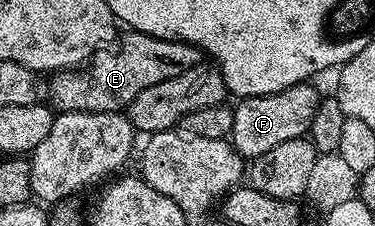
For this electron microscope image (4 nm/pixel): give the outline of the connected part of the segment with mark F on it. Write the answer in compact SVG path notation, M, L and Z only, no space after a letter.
M311 81L299 82L290 88L282 88L282 92L241 98L235 103L230 141L241 158L257 158L262 156L262 152L270 152L270 148L277 144L286 144L286 140L305 137L311 131L314 112L318 112L322 97L321 91L316 91L312 85Z

